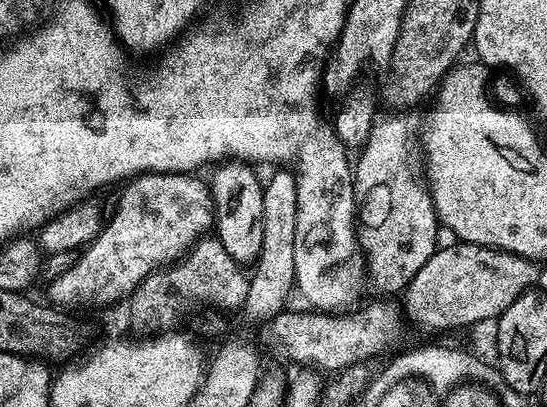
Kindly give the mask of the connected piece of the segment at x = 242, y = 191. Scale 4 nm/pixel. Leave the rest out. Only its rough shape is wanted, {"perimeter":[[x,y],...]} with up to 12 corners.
{"perimeter":[[236,158],[212,169],[215,239],[238,264],[263,246],[263,180]]}

